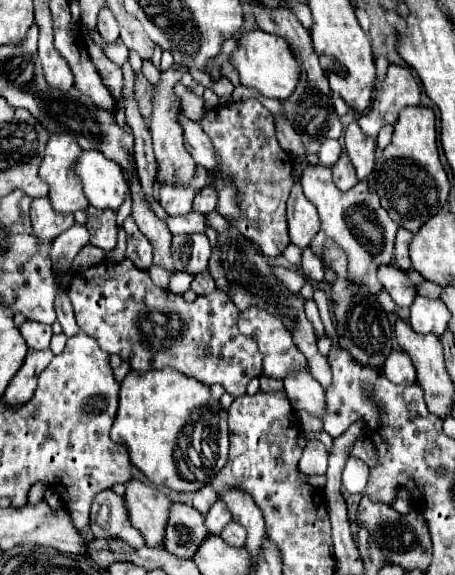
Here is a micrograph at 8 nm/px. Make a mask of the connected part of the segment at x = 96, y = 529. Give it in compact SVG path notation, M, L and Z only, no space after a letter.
M103 490L93 498L91 504L91 532L97 540L119 538L131 548L143 548L143 534L131 526L127 512L123 510L123 500L111 490Z

